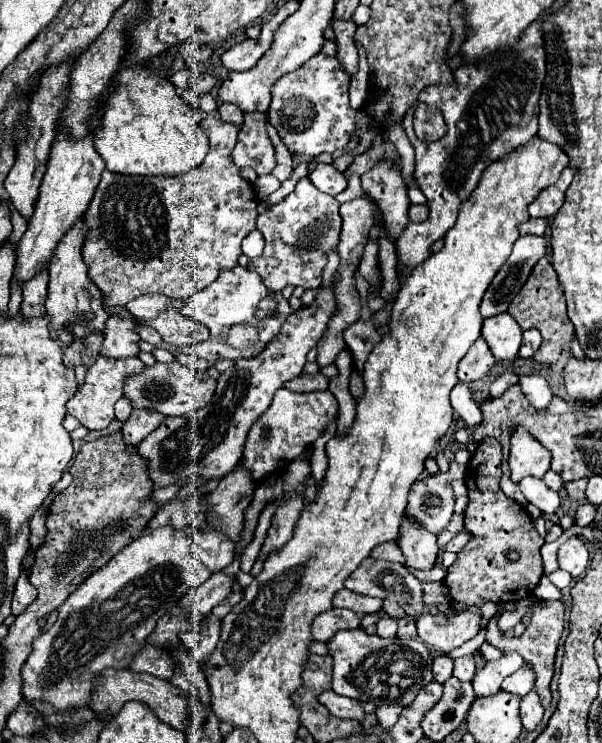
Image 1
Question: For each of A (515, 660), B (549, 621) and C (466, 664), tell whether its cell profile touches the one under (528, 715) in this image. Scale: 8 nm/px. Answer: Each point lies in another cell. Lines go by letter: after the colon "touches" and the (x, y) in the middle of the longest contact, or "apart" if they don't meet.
A: apart
B: touches (538, 698)
C: apart

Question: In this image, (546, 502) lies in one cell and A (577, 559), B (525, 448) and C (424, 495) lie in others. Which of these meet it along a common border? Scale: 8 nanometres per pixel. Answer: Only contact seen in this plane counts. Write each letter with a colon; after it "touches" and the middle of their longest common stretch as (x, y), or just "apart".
A: apart
B: touches (528, 476)
C: apart

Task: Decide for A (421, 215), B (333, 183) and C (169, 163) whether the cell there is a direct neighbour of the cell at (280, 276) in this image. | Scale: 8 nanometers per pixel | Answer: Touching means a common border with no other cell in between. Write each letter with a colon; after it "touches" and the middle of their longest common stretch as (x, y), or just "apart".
A: apart
B: touches (318, 188)
C: apart

